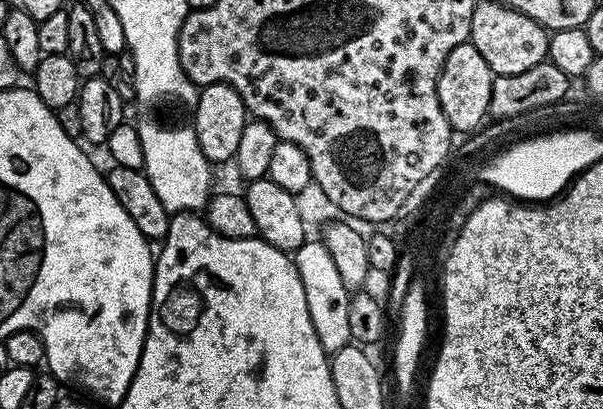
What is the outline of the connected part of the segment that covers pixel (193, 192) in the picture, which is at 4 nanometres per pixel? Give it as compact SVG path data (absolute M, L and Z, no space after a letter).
M145 122L137 126L137 131L145 156L145 175L149 178L151 188L155 188L155 196L163 200L163 208L167 208L170 215L200 211L215 190L214 167L209 158L203 156L192 125L160 126L157 122Z

